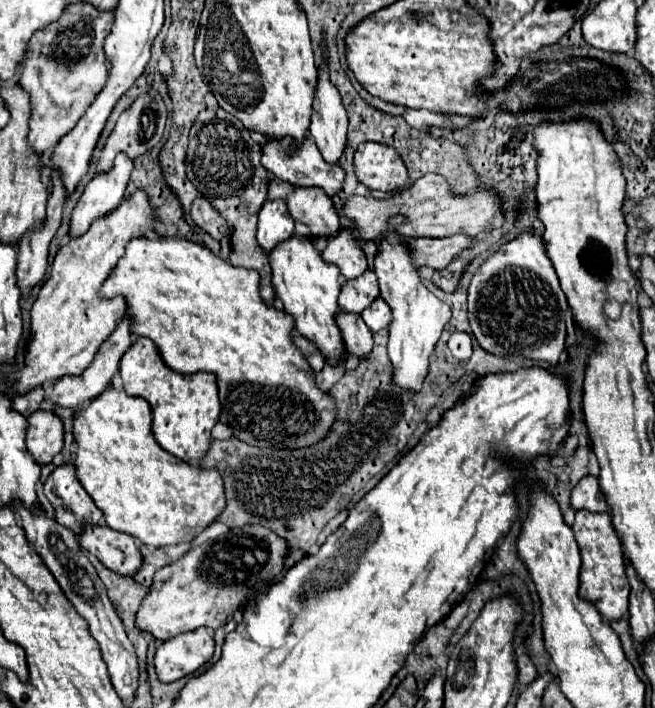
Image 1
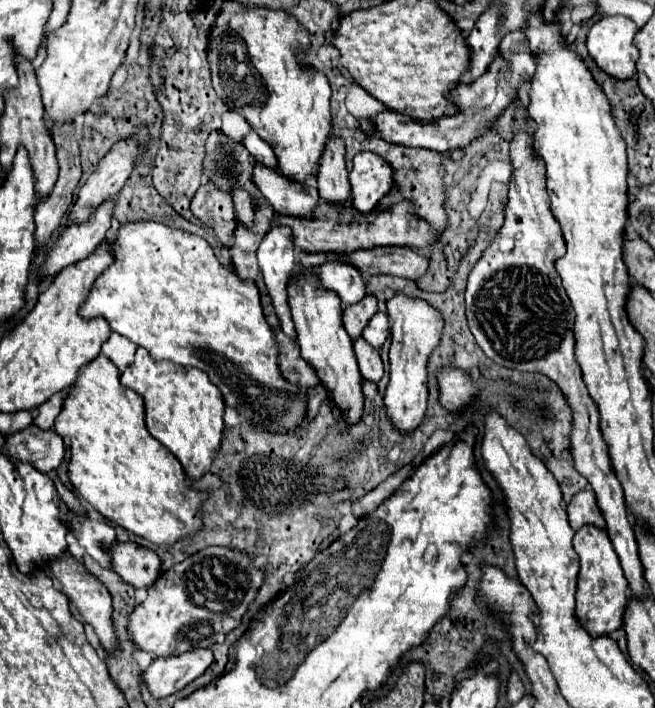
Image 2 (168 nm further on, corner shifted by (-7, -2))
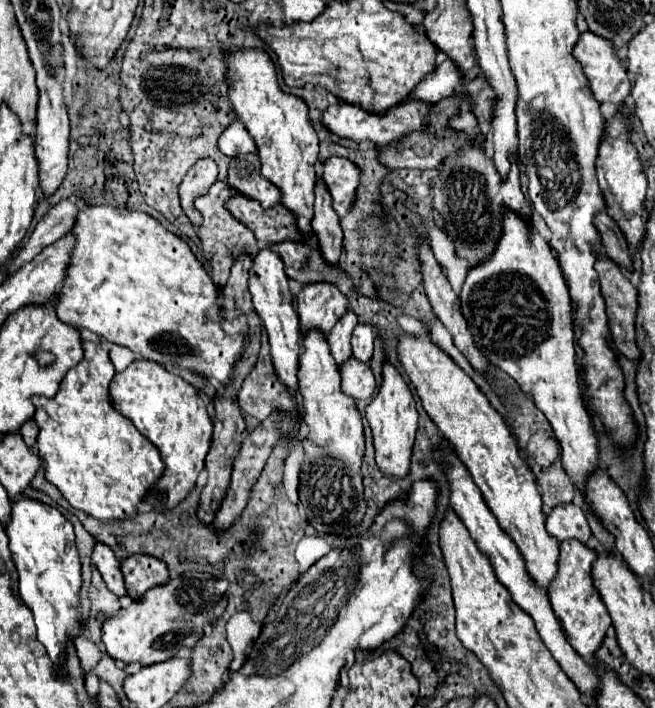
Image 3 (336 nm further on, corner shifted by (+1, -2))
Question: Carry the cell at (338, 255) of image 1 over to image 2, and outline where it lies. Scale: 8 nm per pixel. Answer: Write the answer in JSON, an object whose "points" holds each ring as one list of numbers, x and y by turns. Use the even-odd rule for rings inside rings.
{"points":[[328,260,316,268,316,274,324,288,334,290,340,296,342,306,360,302,366,296,366,282,362,272,350,262]]}

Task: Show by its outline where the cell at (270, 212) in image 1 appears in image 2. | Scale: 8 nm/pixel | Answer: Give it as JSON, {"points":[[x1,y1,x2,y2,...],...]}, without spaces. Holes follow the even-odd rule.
{"points":[[274,226,266,232,258,248,258,266,264,274,264,282,272,296,282,330,290,338,296,338,294,322,292,322,290,306,288,306,288,296,286,296,288,280,298,270,290,226]]}

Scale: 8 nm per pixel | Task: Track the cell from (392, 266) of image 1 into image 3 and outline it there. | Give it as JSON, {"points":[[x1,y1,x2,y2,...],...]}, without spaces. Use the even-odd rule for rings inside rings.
{"points":[[390,364,382,370,382,388,376,398,366,406,366,420,372,428,376,466,390,478,404,478,410,472,410,456,414,446,414,434,418,428,418,412,408,384,402,380,398,370]]}

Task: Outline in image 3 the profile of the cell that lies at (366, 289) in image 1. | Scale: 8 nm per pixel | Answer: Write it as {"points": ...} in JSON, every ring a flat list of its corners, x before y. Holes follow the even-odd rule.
{"points":[[346,312,338,320,338,324,330,330,330,334,328,334,328,346,330,346,332,356,334,356,334,360,336,360,338,366,342,366,352,356,350,336,352,336,352,330,354,330,356,324,358,324,356,314,354,312]]}

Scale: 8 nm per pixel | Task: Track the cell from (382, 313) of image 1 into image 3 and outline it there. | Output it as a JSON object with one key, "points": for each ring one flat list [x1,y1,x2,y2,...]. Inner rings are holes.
{"points":[[358,324,352,334,352,356,358,362,370,362,374,348,374,330,366,324]]}

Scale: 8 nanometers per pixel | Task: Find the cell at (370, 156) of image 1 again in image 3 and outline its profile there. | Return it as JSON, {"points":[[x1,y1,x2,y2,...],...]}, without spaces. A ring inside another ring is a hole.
{"points":[[328,158,324,162,322,180,332,196,332,208,342,218,348,214,352,206,352,198,356,196,358,186,358,170,346,158]]}

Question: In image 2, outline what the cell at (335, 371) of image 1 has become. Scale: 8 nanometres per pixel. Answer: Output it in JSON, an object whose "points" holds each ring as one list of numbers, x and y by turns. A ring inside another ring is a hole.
{"points":[[318,384,316,388,312,388,310,392,310,402,308,402,308,420,312,420,320,408,320,404,328,398,328,390,324,384]]}

